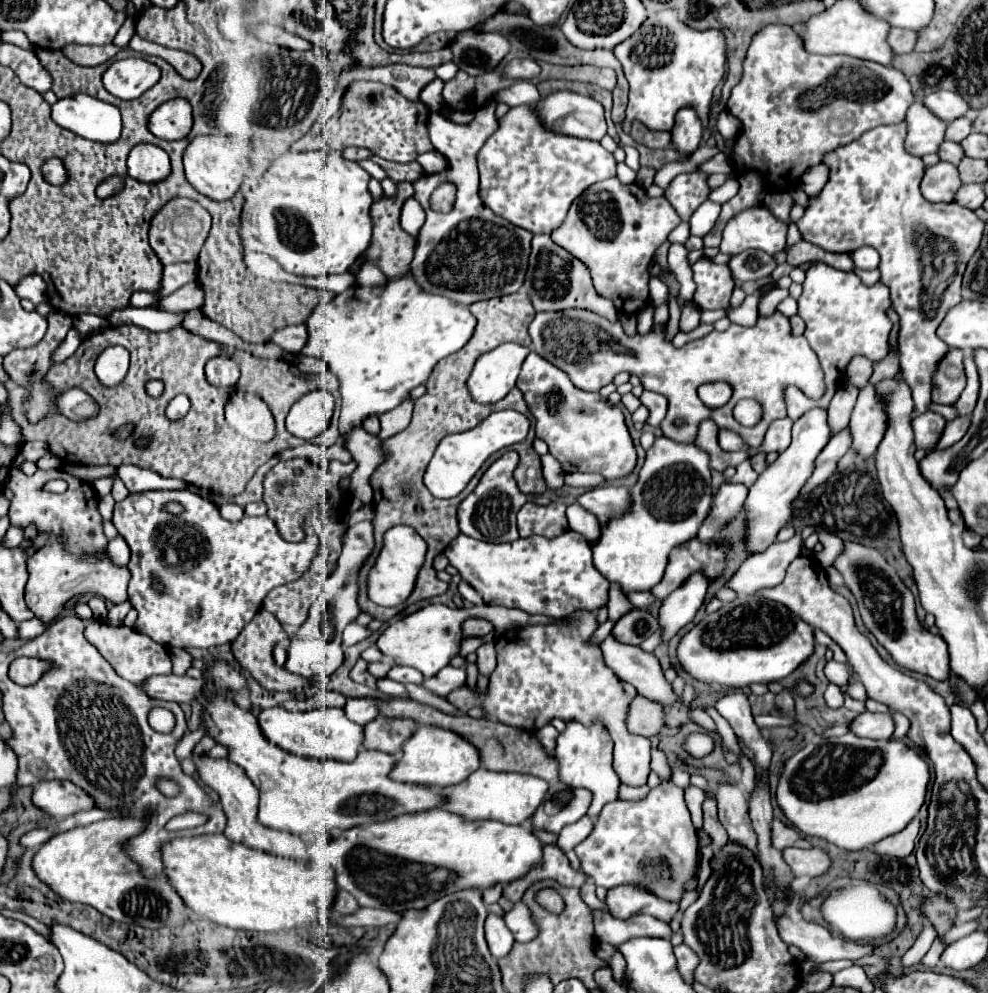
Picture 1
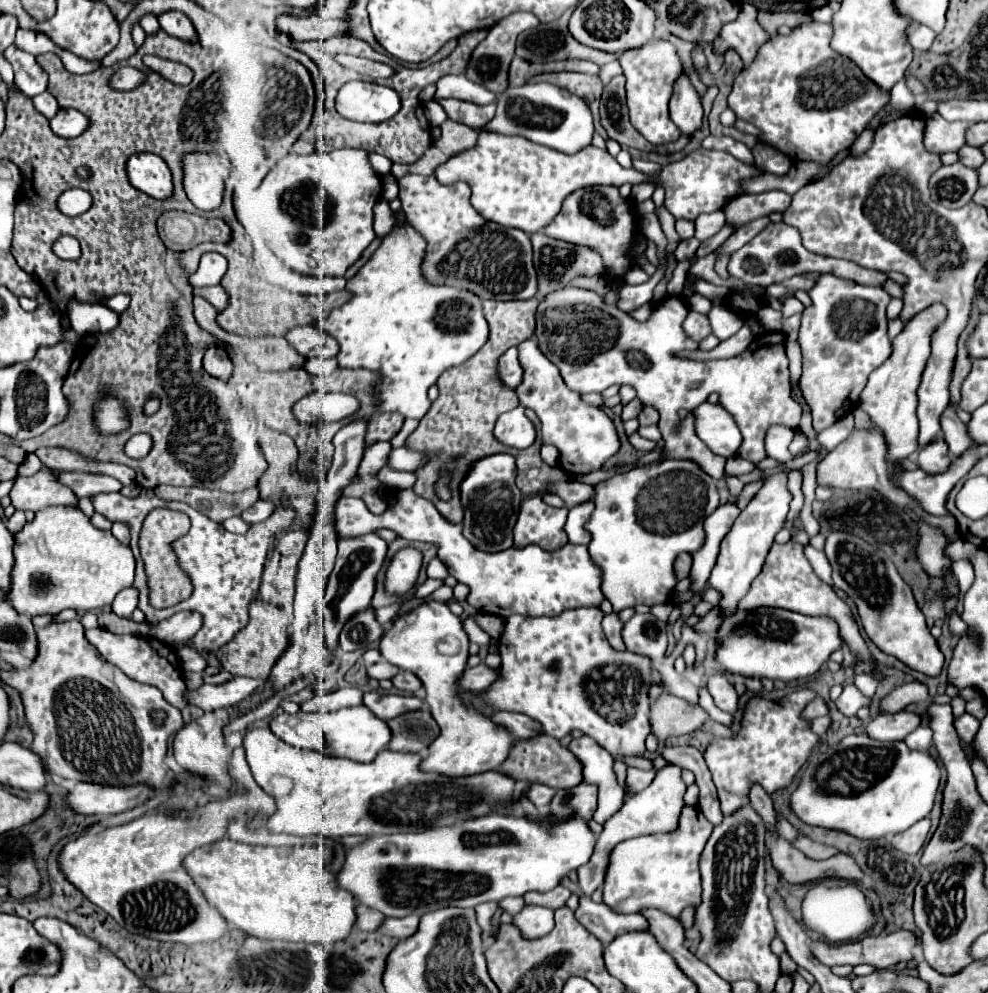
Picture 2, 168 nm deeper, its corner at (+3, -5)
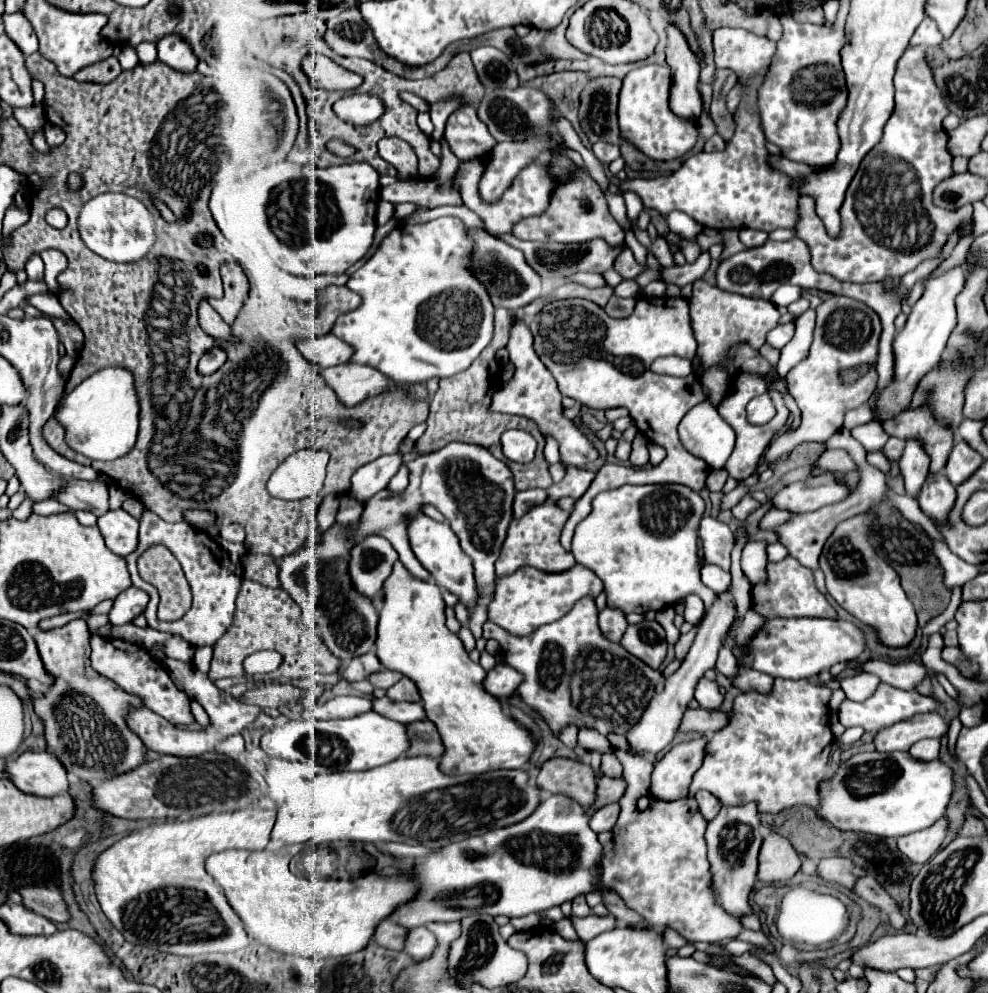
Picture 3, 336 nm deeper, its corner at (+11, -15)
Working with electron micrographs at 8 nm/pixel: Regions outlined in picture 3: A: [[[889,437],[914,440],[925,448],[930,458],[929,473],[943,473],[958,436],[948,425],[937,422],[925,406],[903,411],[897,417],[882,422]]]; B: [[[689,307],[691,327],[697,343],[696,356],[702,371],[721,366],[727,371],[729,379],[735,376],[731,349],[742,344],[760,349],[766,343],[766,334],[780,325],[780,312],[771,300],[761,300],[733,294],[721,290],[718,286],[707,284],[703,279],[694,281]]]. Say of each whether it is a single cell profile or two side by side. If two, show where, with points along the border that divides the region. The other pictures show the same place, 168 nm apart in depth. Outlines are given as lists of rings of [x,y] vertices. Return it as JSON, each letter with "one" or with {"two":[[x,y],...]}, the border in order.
{"A":"one","B":"one"}

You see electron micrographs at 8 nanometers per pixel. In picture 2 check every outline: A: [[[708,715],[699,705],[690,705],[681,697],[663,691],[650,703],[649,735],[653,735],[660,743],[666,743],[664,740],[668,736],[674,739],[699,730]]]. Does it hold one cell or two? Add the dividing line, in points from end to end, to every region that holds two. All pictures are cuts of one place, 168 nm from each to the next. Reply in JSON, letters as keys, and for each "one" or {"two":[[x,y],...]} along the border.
{"A":"one"}

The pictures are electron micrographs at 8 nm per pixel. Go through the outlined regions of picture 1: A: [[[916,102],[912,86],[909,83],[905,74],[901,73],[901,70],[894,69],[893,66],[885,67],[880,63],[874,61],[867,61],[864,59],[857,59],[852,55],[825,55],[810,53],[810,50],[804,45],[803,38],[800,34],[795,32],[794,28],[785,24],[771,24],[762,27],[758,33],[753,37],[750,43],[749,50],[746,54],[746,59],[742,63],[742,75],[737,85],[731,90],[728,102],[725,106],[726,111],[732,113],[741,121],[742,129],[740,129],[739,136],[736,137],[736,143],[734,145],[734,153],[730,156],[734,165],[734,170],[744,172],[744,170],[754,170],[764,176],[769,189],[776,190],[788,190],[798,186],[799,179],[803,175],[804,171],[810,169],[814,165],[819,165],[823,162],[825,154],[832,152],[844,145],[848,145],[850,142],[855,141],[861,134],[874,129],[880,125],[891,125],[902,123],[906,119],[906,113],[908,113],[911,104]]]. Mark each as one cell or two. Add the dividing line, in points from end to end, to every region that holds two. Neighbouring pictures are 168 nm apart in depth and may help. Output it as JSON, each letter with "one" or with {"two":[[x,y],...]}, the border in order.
{"A":"one"}

